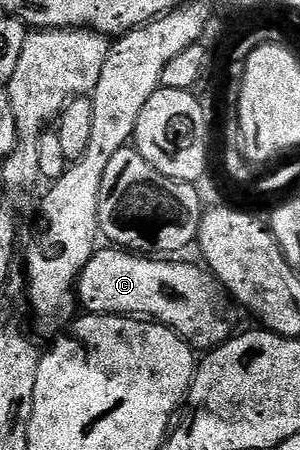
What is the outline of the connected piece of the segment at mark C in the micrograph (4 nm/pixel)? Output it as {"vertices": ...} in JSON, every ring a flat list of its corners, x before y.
{"vertices":[[121,247,99,248,80,271,76,301,87,314,99,317,137,315,167,325,191,347,209,351,230,340,230,317,226,314,227,294,213,273,201,264,189,265,182,259,155,259,135,255]]}

